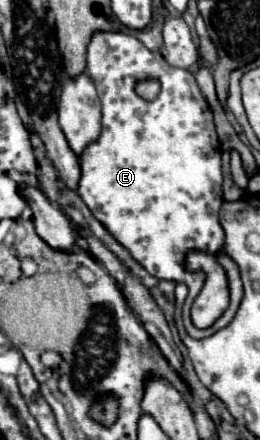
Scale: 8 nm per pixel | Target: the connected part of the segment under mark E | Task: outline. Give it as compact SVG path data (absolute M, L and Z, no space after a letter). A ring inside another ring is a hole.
M95 31L93 39L87 47L87 73L93 77L97 85L97 93L101 99L101 133L99 137L83 149L79 155L81 179L79 179L79 195L83 203L91 209L97 221L105 225L105 229L133 255L137 263L145 267L157 279L185 283L189 287L189 295L183 305L183 325L193 339L203 339L223 329L237 313L239 303L243 299L243 285L239 277L237 265L223 253L223 229L219 225L219 207L223 203L221 183L221 151L219 139L215 133L213 111L205 101L195 75L189 69L175 69L167 65L165 59L151 53L139 39L127 33L109 33ZM145 79L157 79L161 83L159 97L155 101L145 101L135 93L135 85ZM189 249L199 249L205 253L217 253L221 267L227 273L227 283L231 289L231 303L225 313L207 329L195 329L189 317L191 303L199 295L205 283L205 273L189 273L185 271L185 253Z

